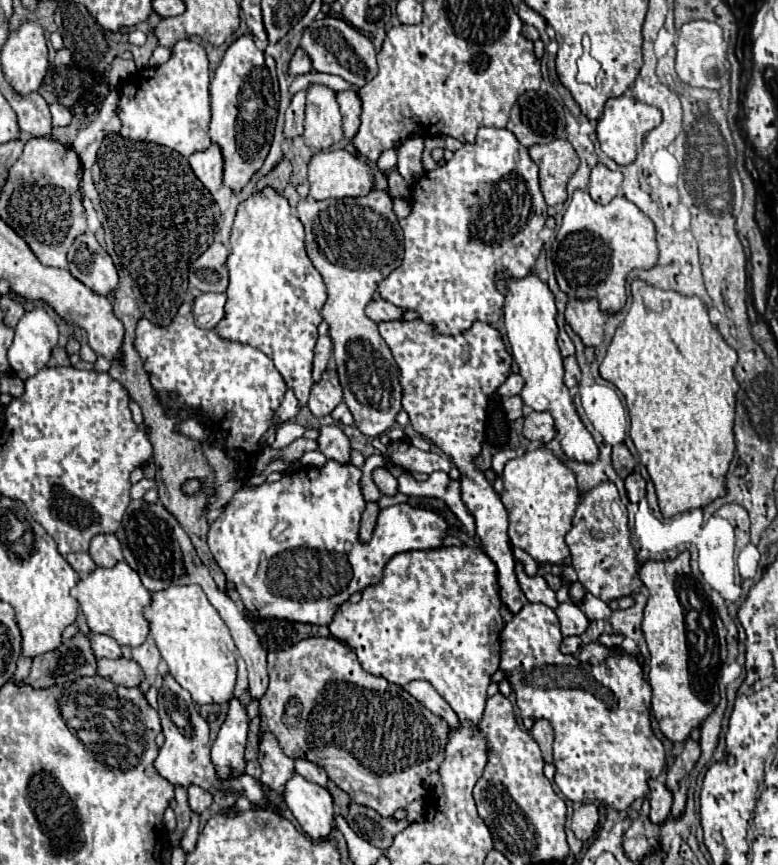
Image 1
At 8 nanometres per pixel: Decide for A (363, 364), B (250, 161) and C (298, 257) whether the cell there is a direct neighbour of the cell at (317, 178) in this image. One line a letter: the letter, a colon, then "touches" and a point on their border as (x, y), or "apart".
A: touches (340, 198)
B: apart
C: apart

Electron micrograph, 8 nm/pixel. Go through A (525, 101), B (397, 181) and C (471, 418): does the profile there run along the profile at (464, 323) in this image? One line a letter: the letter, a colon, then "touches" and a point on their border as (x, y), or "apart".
A: touches (516, 138)
B: touches (410, 191)
C: touches (453, 335)

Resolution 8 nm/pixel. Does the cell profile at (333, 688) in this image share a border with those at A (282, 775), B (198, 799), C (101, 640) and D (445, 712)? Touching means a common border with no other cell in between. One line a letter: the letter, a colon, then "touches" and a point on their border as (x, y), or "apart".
A: touches (278, 744)
B: apart
C: apart
D: touches (427, 708)

